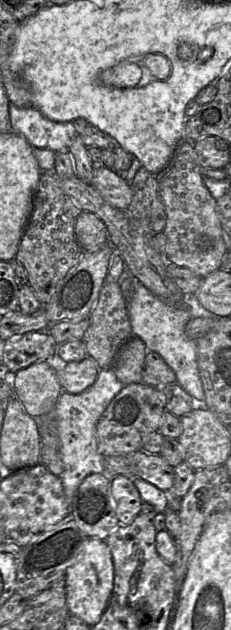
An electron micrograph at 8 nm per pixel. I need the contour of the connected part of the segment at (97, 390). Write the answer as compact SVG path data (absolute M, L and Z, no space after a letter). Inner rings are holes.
M112 368L100 369L95 382L82 393L70 394L62 391L51 411L60 439L60 453L64 465L60 479L68 501L68 518L71 518L71 502L84 478L91 473L103 472L104 455L99 452L96 426L109 403L124 386Z

